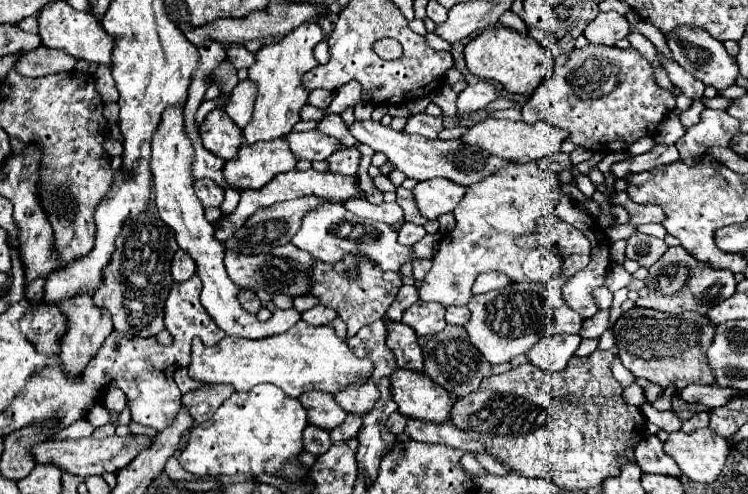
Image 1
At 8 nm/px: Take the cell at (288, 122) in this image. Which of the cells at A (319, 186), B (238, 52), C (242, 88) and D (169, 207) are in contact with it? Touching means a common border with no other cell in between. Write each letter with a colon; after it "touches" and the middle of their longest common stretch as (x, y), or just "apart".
A: apart
B: touches (254, 62)
C: touches (254, 102)
D: apart

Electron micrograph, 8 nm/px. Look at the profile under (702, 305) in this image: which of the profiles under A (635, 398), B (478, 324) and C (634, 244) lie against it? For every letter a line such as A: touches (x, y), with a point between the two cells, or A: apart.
A: apart
B: apart
C: touches (660, 257)

